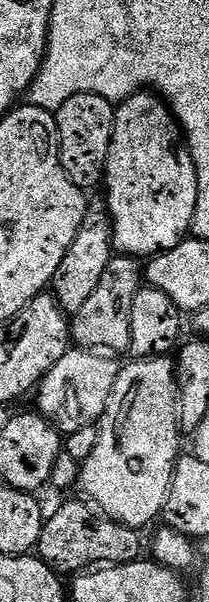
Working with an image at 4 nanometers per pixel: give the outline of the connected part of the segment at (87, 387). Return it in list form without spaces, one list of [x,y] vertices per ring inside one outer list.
[[[67,350],[65,357],[61,357],[61,361],[57,361],[57,365],[53,365],[53,369],[49,369],[49,373],[39,383],[37,388],[37,396],[39,395],[38,414],[45,416],[64,436],[71,435],[77,429],[96,426],[99,420],[103,418],[105,409],[109,405],[113,385],[119,376],[120,364],[114,363],[111,359],[114,358],[98,351]]]

